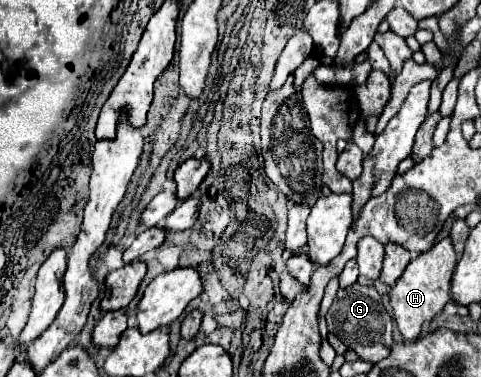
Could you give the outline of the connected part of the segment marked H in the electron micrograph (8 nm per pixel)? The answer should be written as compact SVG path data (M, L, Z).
M444 237L428 253L414 257L404 269L402 277L390 289L390 303L394 309L394 317L406 341L418 339L422 323L434 319L434 315L438 315L444 309L444 305L450 301L450 275L456 267L456 261L458 257L452 241L450 237Z

